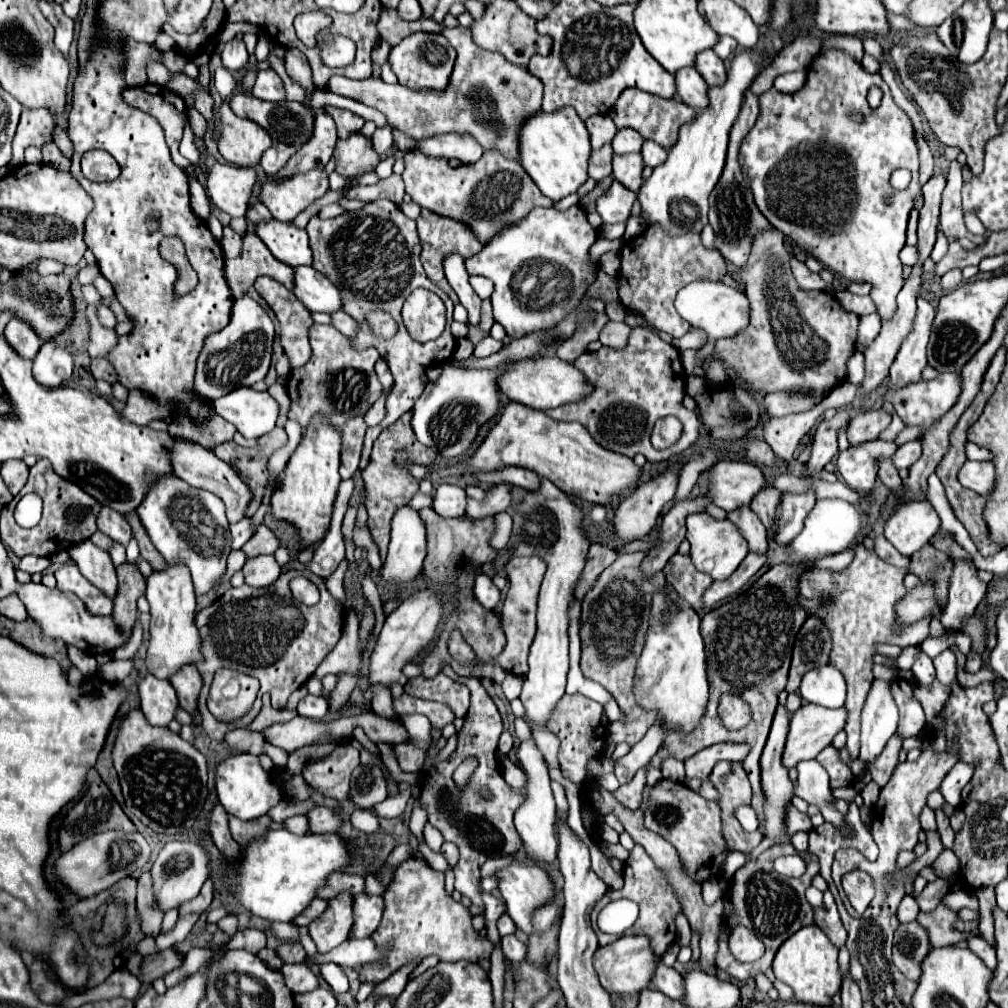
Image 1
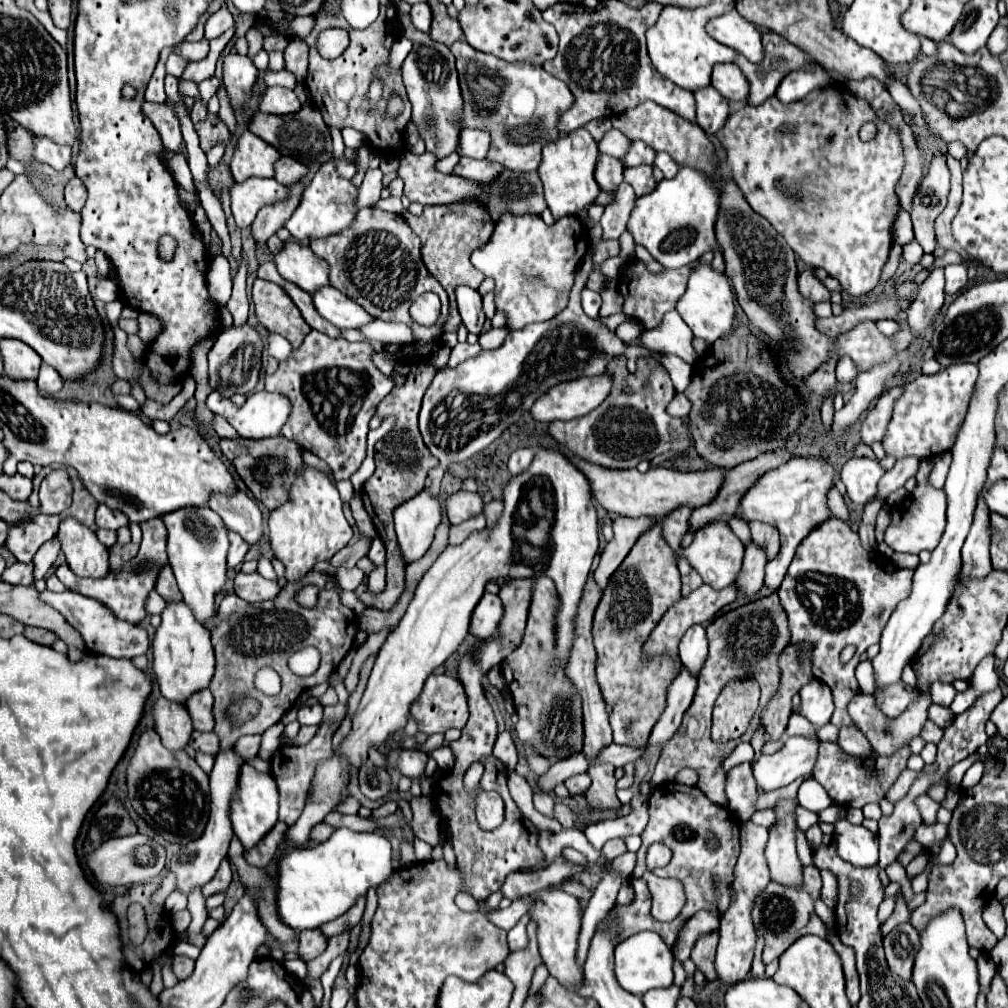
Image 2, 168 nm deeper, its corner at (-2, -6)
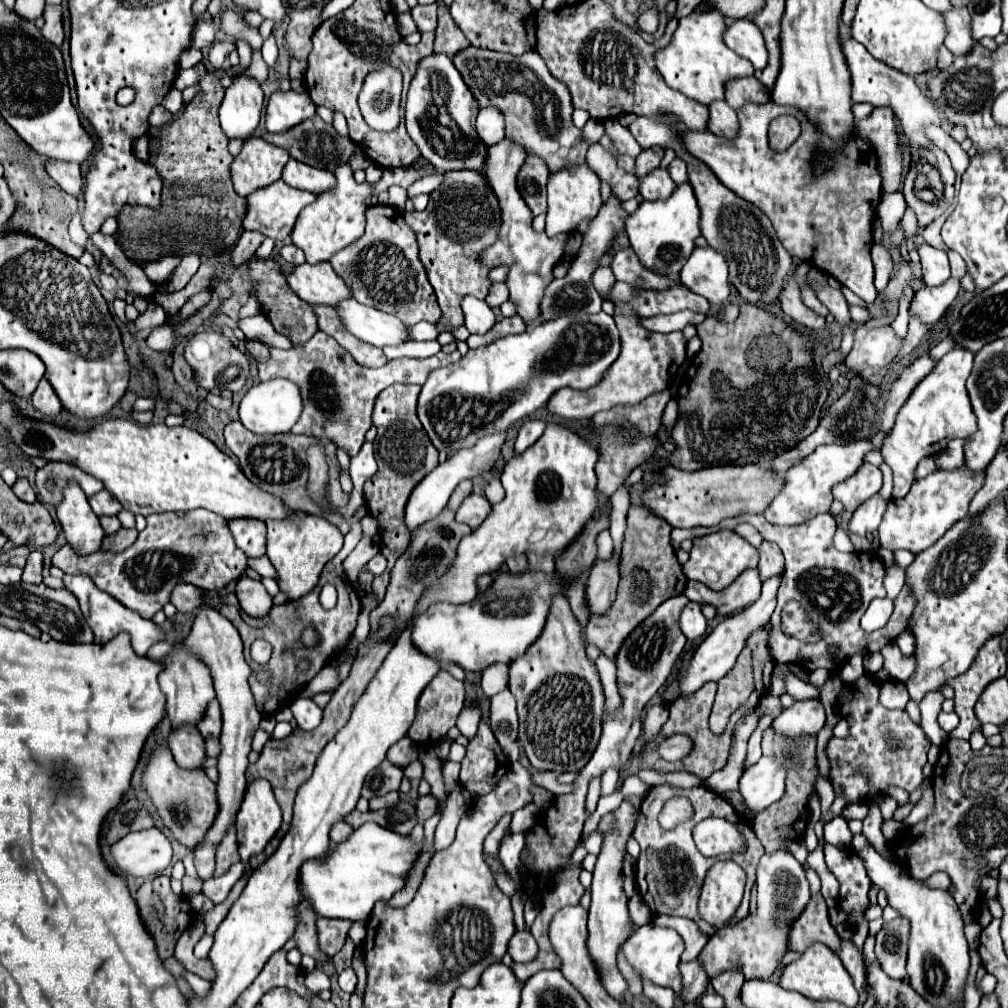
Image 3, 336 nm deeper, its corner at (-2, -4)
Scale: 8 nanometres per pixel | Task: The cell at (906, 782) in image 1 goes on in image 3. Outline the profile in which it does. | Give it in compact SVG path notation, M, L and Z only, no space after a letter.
M997 635L997 637L991 637L989 641L985 641L985 645L979 649L979 653L977 653L973 665L971 665L963 675L957 675L957 677L953 677L953 679L949 679L949 681L945 683L945 685L949 685L949 687L955 691L955 695L953 695L955 713L957 713L959 719L961 719L959 727L957 727L955 731L949 733L953 739L969 739L971 733L973 733L975 729L981 727L979 719L977 719L975 713L973 713L973 705L977 703L977 697L983 693L983 689L985 689L993 679L1005 675L1005 669L1007 669L1007 655L1005 655L1005 651L1001 649L999 639L1001 639L1001 637Z

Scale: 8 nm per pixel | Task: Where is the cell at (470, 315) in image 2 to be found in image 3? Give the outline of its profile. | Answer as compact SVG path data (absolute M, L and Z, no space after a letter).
M465 297L463 299L463 313L465 313L465 327L469 329L469 333L485 335L495 325L493 309L477 297Z

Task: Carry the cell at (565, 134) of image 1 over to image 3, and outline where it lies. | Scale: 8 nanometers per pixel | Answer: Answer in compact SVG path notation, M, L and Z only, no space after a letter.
M577 165L563 171L557 171L549 177L547 185L547 227L545 233L549 237L555 237L559 233L573 233L577 231L579 223L585 219L593 219L603 205L601 193L599 193L599 177L589 169L589 165Z

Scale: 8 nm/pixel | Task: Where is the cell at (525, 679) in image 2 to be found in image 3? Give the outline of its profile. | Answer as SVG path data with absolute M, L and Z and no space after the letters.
M563 595L553 597L543 635L527 649L527 653L509 665L509 691L517 699L519 713L519 743L527 759L539 771L579 771L587 765L601 737L601 717L605 695L599 673L585 653L585 635Z

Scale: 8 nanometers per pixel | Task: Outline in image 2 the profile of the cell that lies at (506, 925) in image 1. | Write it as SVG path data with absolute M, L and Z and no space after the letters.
M521 917L519 923L507 933L507 941L509 941L509 949L515 951L515 949L523 949L527 945L527 923L529 923L529 917Z

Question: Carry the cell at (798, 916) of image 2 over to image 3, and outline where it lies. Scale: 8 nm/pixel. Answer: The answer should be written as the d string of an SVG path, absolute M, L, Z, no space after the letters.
M821 893L811 895L809 905L799 915L799 919L793 923L793 929L789 933L789 949L803 953L813 943L823 943L831 951L837 951L839 941L841 941L839 935L829 923L825 899L821 897Z

